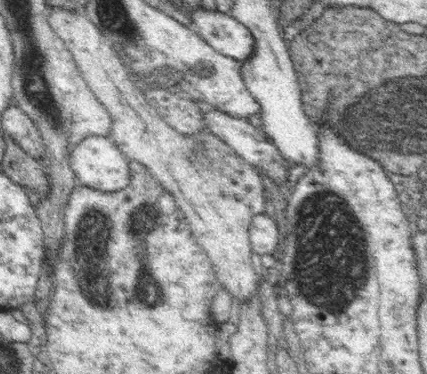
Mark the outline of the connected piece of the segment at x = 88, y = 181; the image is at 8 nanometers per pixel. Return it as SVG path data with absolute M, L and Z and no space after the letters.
M88 136L79 142L70 153L71 169L80 184L102 193L114 193L129 184L133 164L121 148L106 136Z

